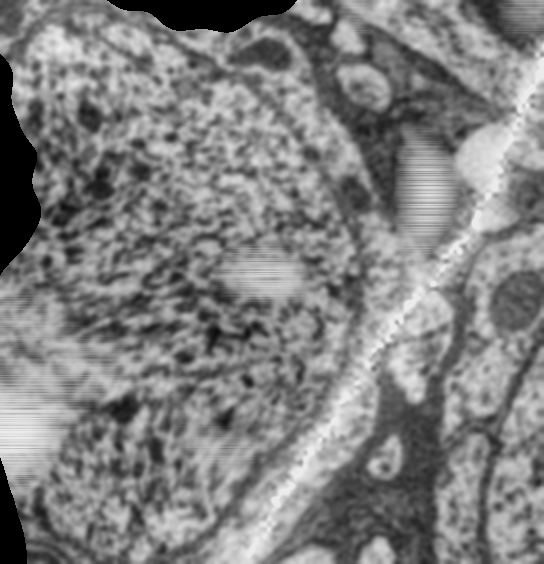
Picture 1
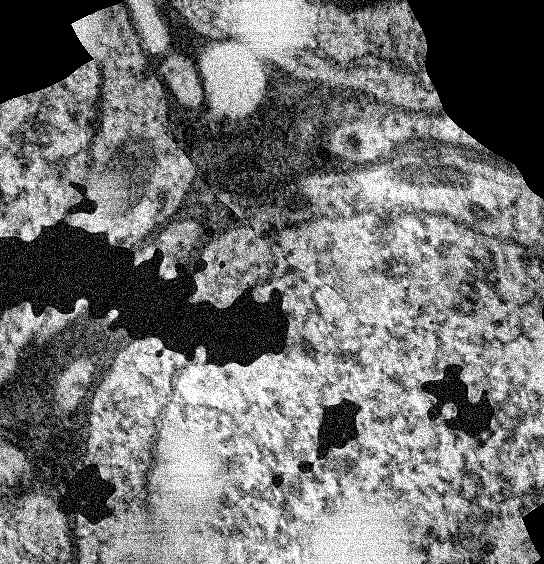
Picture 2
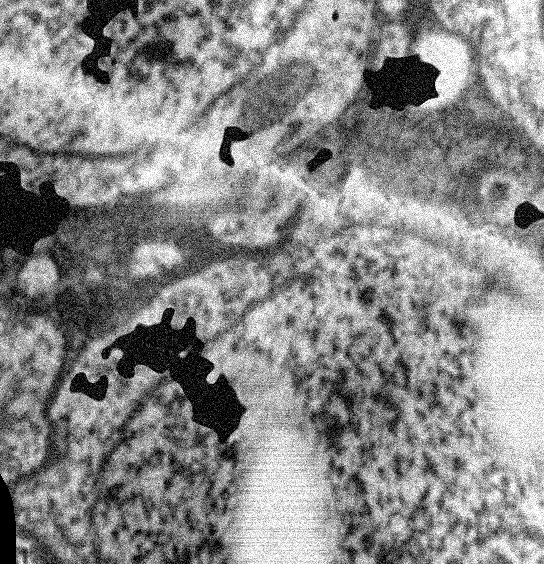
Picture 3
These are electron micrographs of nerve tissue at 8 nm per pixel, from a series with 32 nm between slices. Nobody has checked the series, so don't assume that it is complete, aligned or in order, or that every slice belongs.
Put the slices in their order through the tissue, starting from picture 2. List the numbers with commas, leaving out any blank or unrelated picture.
2, 3, 1

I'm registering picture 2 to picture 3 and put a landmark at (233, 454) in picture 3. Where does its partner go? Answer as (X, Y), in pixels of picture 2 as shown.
(261, 495)

